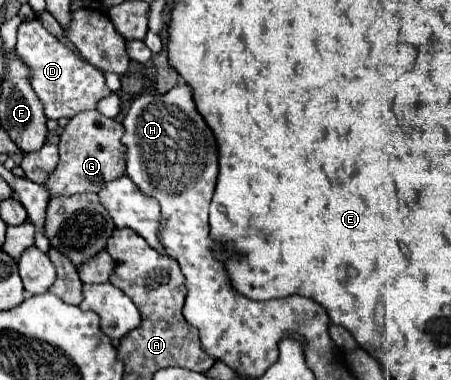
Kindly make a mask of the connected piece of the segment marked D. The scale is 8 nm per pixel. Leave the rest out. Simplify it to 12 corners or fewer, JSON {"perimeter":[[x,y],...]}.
{"perimeter":[[22,22],[16,52],[52,120],[94,110],[104,74]]}

